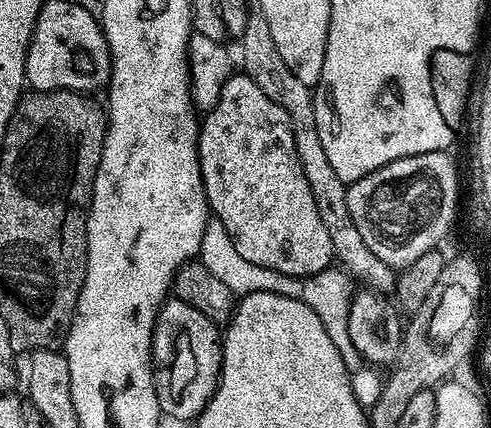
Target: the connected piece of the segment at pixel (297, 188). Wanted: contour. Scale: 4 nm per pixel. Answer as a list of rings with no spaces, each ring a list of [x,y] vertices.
[[[233,73],[222,85],[222,97],[218,97],[218,105],[214,105],[212,111],[203,116],[199,124],[200,129],[200,176],[204,182],[204,191],[208,195],[208,205],[215,222],[222,224],[230,241],[234,241],[234,249],[246,261],[254,265],[262,265],[262,269],[274,269],[283,275],[292,275],[295,279],[302,279],[305,275],[317,275],[329,270],[333,266],[334,256],[330,245],[330,233],[326,233],[326,225],[322,225],[322,217],[318,214],[318,205],[314,205],[314,193],[310,193],[310,181],[306,181],[306,173],[302,169],[302,161],[298,161],[298,149],[294,145],[294,129],[290,125],[290,117],[278,101],[270,101],[258,85],[249,75],[243,73]]]

